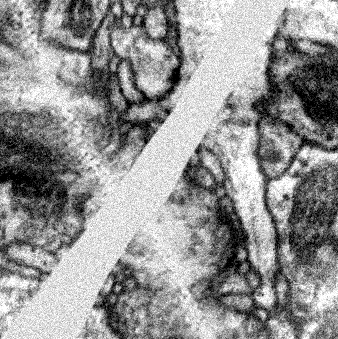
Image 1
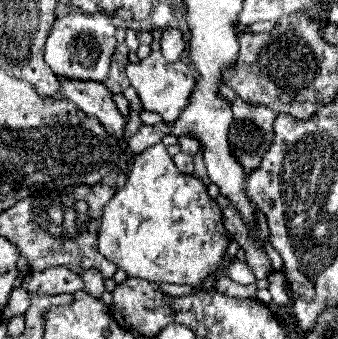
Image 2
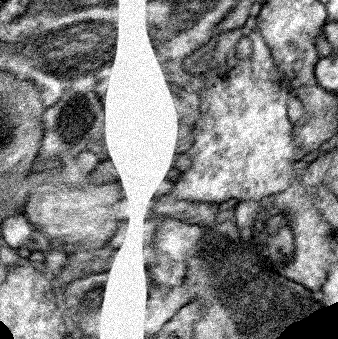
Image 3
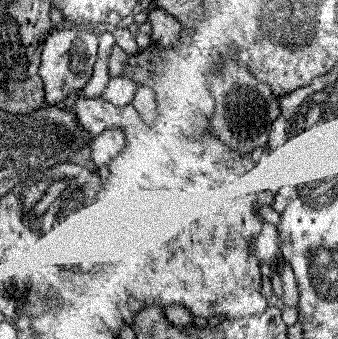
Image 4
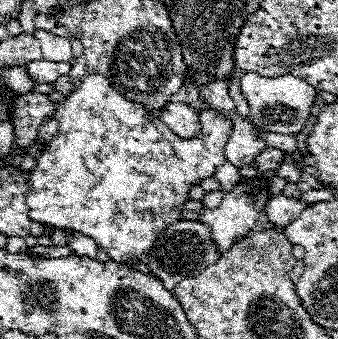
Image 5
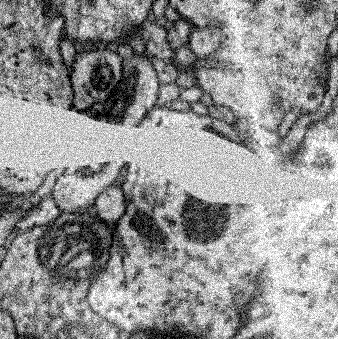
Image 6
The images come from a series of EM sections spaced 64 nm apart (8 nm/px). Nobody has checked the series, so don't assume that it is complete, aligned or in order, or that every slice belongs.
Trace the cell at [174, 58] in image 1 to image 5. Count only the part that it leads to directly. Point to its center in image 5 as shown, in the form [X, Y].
[238, 210]

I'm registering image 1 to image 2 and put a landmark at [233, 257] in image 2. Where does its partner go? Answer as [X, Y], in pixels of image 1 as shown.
[238, 271]

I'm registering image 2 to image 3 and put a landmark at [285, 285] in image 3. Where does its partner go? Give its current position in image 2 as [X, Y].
[18, 194]

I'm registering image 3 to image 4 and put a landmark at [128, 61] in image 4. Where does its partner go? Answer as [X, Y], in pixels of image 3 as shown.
[78, 242]

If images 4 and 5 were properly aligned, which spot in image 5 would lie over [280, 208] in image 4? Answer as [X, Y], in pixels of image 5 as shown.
[110, 260]

